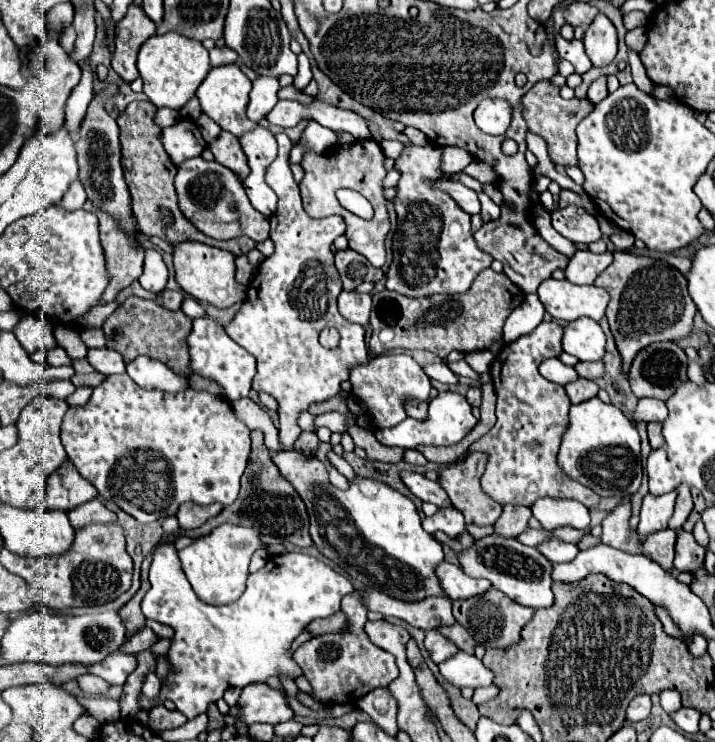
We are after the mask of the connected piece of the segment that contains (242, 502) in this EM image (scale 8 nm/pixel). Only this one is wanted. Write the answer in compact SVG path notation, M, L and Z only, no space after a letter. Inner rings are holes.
M253 431L251 433L251 455L249 455L249 463L247 463L247 471L245 477L241 481L241 491L239 497L233 505L227 505L217 517L213 517L213 521L207 521L199 531L183 531L183 535L187 537L201 537L211 533L213 529L225 525L225 523L233 523L233 525L243 525L243 527L251 527L263 535L271 535L277 537L281 541L287 541L295 547L311 547L311 535L309 535L309 515L307 515L307 507L303 503L303 499L299 497L299 493L295 491L295 487L285 481L277 469L277 465L273 463L269 449L263 443L263 433L261 431ZM251 477L257 477L257 481L251 481Z

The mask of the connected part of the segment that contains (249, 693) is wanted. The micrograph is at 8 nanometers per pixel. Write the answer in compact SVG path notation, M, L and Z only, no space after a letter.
M267 683L247 685L237 701L241 707L241 719L251 723L271 723L293 719L293 709L287 703L287 693L283 689L273 689Z

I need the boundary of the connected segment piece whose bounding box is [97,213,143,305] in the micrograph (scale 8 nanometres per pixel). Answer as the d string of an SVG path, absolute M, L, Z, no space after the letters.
M97 213L99 217L99 237L101 247L105 251L105 265L109 275L109 285L99 299L99 305L107 305L115 301L117 293L123 287L129 287L143 271L143 249L133 247L133 243L125 237L125 233L115 225L111 217L105 213Z

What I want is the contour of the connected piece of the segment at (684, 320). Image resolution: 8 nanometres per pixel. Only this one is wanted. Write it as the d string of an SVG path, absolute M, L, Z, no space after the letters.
M615 251L613 263L595 279L595 285L607 289L607 293L611 295L607 307L607 319L617 349L623 355L625 371L629 369L639 349L655 341L675 341L679 337L689 335L697 307L689 297L685 275L681 275L681 271L675 269L673 265L653 257Z

